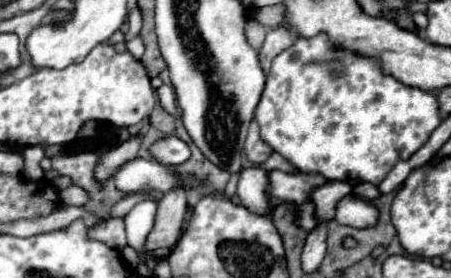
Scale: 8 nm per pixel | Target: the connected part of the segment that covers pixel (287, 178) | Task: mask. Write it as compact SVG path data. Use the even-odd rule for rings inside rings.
M273 170L269 172L269 204L271 208L281 202L299 204L299 210L301 210L299 226L303 226L305 230L311 230L317 224L317 220L313 216L315 204L309 200L309 194L313 188L321 186L323 182L325 178L319 174L303 174L303 172L287 174L281 170Z

